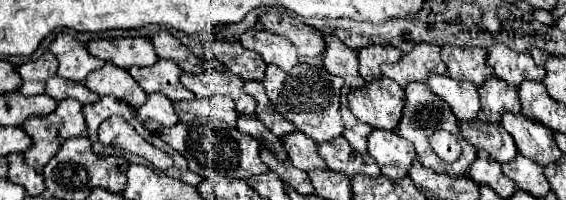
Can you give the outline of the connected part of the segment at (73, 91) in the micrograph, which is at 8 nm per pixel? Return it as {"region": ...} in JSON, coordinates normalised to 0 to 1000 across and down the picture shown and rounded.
{"region":[[[94,380],[83,400],[83,440],[80,460],[108,510],[108,500],[118,500],[118,490],[133,490],[140,500],[143,520],[164,520],[175,500],[171,470],[164,470],[157,440],[150,440],[150,420],[140,420],[140,410],[122,410],[115,390],[104,390],[104,380]]]}

